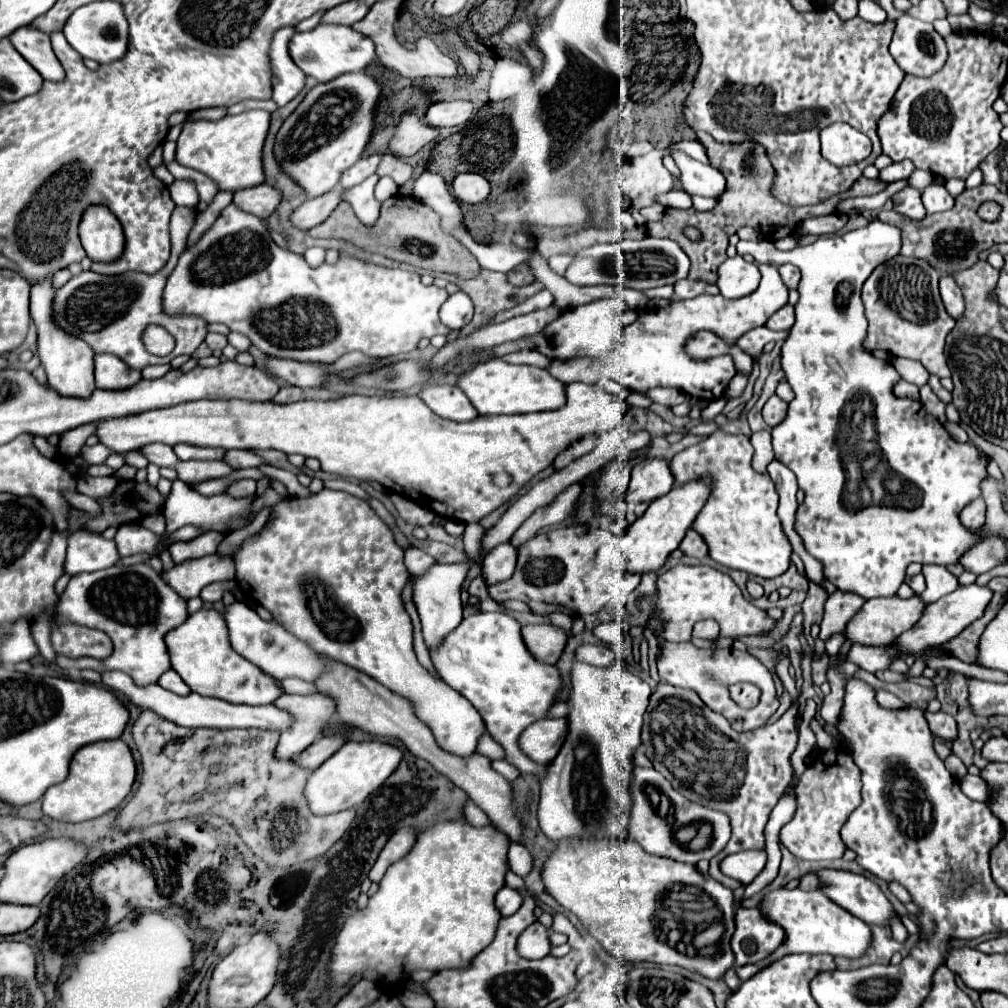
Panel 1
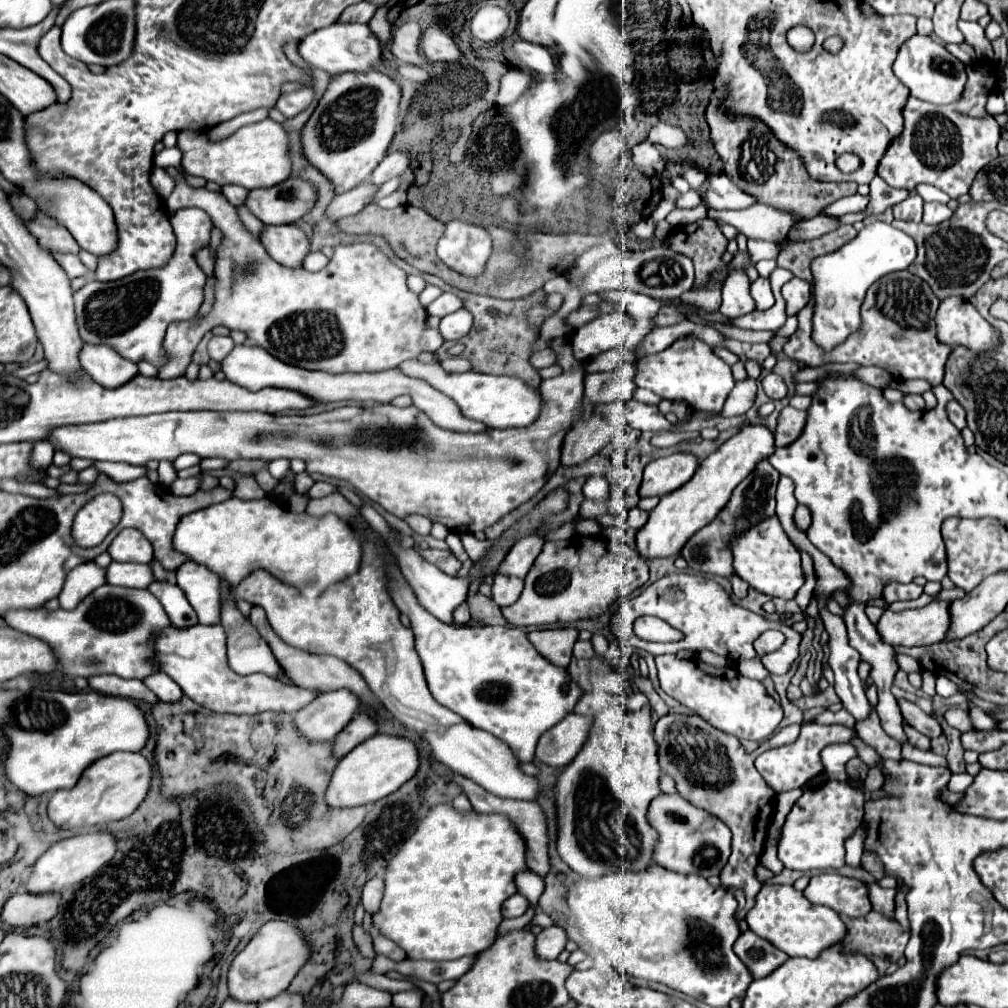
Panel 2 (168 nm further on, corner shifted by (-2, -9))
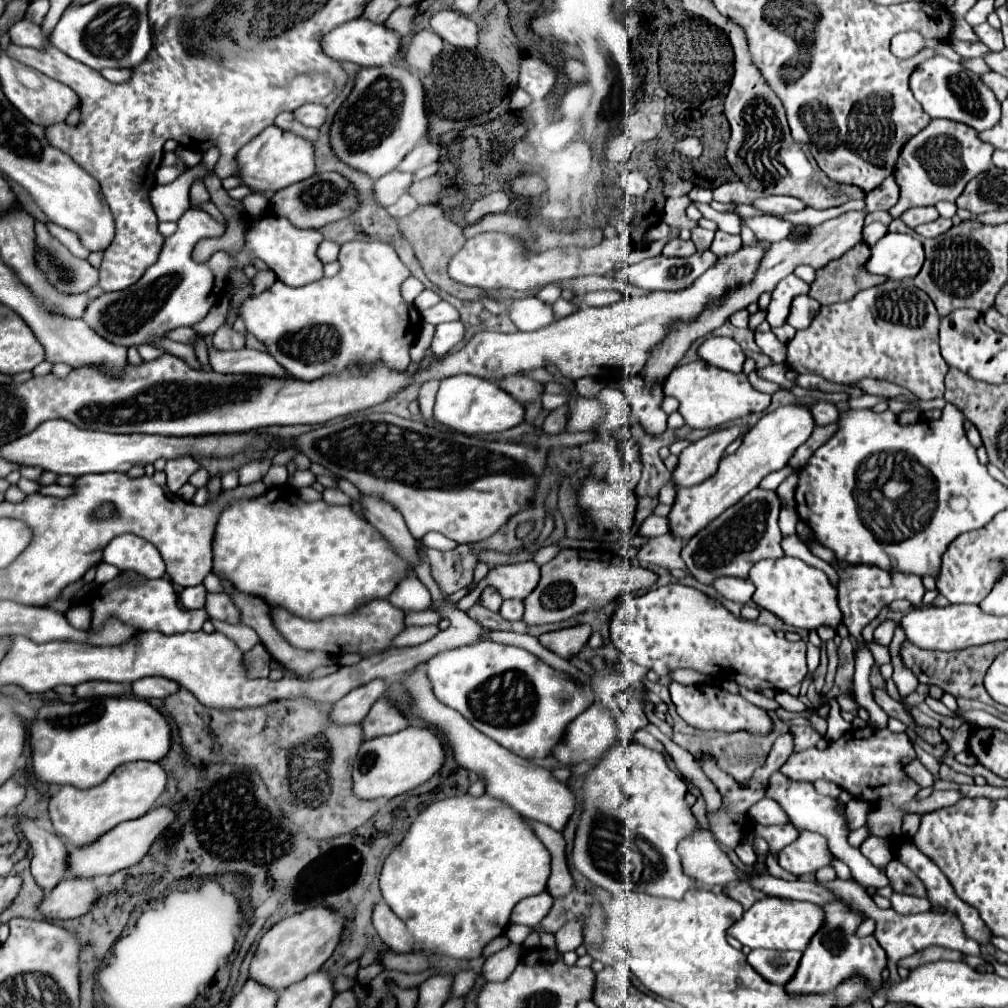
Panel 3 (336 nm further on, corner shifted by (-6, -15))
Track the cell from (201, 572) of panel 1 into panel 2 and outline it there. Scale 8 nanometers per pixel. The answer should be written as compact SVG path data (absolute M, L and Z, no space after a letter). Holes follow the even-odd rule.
M154 581L150 585L150 593L154 597L158 597L158 601L166 609L166 613L170 617L170 623L174 627L192 627L192 625L198 623L196 611L192 609L192 605L188 603L188 599L184 597L184 593L178 585Z

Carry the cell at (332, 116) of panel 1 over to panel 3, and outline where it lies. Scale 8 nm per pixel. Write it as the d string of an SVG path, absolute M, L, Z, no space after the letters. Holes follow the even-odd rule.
M390 67L362 69L356 75L354 87L330 125L330 147L334 155L348 167L380 179L396 169L420 139L426 137L424 89L422 83L408 71Z

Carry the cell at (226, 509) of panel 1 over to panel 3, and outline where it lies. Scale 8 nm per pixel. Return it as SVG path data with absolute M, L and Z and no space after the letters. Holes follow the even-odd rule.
M292 487L280 495L274 493L274 501L270 491L256 499L236 501L230 509L224 509L212 539L212 561L212 573L230 581L234 589L264 597L270 605L286 607L312 621L326 615L344 615L370 599L386 599L388 591L396 587L396 571L408 567L392 555L392 547L384 543L384 537L366 519L356 519L356 515L352 515L348 505L332 507L324 501L304 503Z

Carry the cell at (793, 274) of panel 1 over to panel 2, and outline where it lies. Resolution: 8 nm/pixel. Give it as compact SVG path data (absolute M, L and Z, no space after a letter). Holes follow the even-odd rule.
M794 277L792 281L788 281L782 287L782 297L786 301L786 313L788 315L796 315L808 301L810 301L810 285L798 277Z

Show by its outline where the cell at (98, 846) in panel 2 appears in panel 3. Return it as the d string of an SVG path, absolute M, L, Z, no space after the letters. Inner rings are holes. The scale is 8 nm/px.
M154 807L152 811L148 811L146 815L142 815L138 819L120 823L118 827L100 835L96 841L92 841L88 845L72 847L68 851L68 877L94 879L100 875L112 875L120 869L132 867L136 861L140 861L148 853L148 847L154 843L154 839L160 835L160 831L164 831L164 827L168 827L168 823L172 823L174 817L176 817L176 813L170 807Z

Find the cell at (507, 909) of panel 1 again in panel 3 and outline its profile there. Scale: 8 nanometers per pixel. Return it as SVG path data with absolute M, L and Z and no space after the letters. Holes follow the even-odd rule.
M548 891L536 895L536 897L526 897L526 899L522 899L522 901L514 907L514 911L512 911L512 915L510 915L510 923L522 923L522 925L536 927L536 925L542 921L542 917L550 911L552 901L554 901L554 899L548 895Z

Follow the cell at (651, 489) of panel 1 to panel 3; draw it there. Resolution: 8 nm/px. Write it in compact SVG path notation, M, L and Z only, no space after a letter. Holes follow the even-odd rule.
M734 425L728 429L714 431L712 435L692 443L680 453L680 461L676 469L672 471L670 483L674 483L678 489L688 485L698 485L700 481L706 481L712 477L718 469L718 461L724 455L724 449L738 437L744 435L746 427Z

